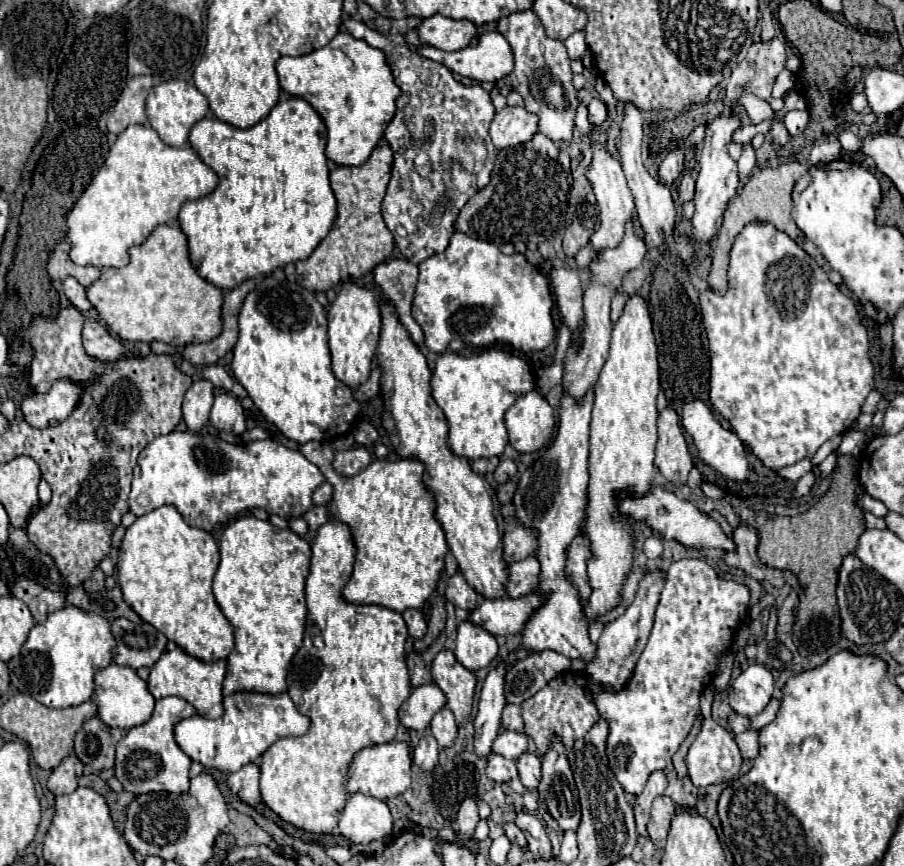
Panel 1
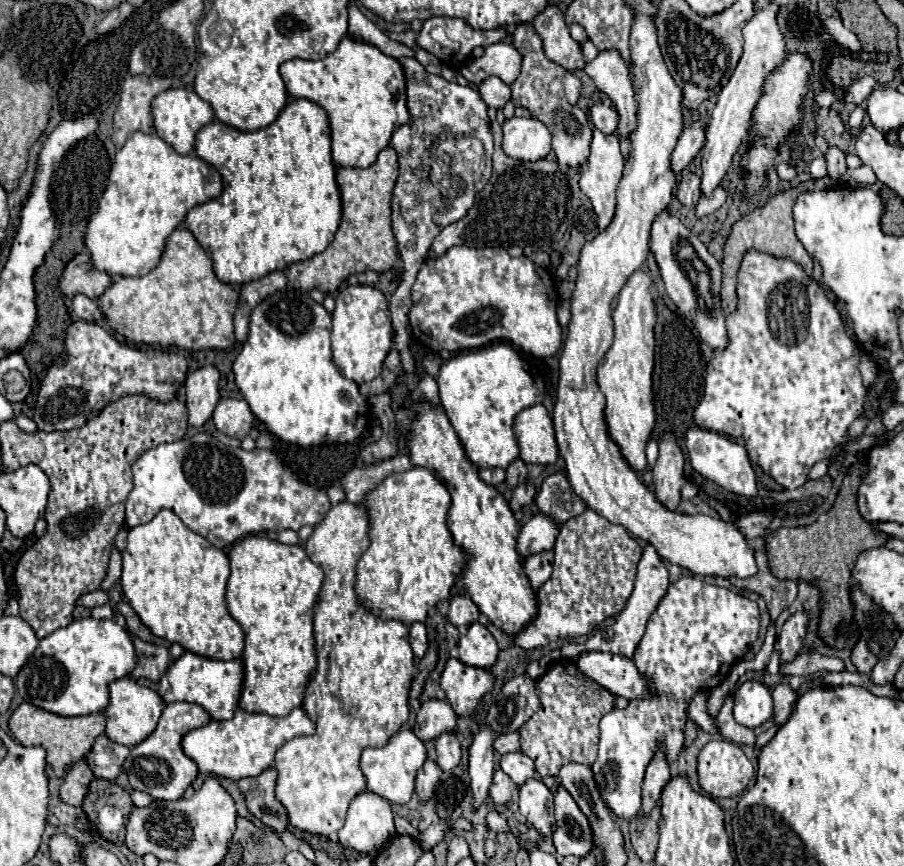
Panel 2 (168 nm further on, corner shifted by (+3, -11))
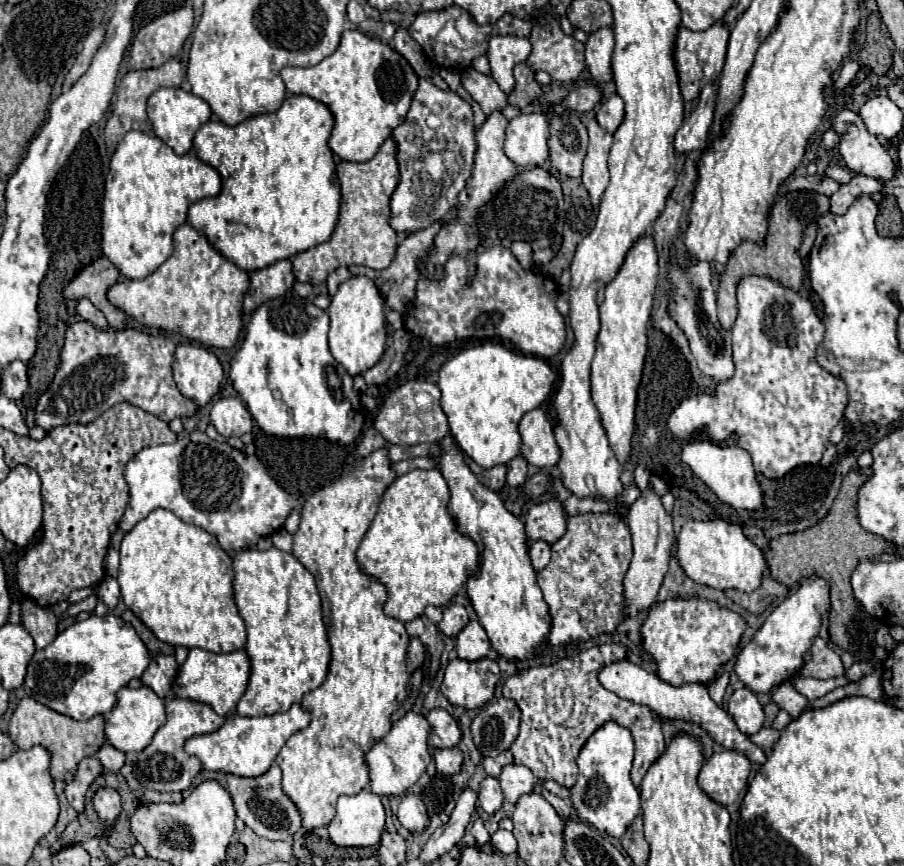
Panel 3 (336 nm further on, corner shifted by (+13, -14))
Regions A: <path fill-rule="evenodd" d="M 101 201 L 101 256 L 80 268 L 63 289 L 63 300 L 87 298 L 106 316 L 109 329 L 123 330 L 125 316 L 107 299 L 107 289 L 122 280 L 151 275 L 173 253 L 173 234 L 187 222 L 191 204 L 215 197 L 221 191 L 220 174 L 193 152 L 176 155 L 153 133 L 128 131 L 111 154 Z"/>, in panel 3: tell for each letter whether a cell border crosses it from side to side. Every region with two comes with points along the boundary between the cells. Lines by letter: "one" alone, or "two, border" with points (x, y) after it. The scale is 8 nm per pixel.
A: two, border (101, 256), (103, 255), (108, 260), (118, 272), (120, 278)

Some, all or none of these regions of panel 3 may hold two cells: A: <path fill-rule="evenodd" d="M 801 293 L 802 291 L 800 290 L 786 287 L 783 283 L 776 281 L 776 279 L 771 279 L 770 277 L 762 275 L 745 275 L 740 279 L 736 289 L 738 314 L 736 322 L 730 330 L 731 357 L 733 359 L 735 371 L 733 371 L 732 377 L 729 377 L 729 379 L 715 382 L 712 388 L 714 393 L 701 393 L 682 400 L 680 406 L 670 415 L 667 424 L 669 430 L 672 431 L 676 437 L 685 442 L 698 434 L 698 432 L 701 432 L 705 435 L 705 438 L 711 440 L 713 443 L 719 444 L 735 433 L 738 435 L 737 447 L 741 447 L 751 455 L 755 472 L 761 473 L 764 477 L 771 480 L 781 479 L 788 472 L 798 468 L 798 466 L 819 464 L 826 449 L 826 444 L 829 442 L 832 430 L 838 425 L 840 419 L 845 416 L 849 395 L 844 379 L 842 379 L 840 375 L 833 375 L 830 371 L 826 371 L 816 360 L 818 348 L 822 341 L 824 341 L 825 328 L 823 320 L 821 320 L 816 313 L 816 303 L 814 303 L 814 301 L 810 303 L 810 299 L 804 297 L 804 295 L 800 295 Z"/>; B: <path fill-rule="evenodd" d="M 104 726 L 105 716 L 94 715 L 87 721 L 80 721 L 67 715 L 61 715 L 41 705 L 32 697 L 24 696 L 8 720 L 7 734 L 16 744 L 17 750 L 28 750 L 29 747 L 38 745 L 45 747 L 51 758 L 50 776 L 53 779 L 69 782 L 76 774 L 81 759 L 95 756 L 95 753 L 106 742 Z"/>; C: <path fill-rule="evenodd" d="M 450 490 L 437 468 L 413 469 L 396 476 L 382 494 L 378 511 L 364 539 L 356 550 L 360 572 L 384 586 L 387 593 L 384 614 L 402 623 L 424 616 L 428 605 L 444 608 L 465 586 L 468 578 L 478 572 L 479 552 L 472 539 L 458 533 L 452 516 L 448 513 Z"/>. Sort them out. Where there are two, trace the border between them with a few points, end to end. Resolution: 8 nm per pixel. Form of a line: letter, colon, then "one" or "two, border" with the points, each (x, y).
A: one
B: one
C: one

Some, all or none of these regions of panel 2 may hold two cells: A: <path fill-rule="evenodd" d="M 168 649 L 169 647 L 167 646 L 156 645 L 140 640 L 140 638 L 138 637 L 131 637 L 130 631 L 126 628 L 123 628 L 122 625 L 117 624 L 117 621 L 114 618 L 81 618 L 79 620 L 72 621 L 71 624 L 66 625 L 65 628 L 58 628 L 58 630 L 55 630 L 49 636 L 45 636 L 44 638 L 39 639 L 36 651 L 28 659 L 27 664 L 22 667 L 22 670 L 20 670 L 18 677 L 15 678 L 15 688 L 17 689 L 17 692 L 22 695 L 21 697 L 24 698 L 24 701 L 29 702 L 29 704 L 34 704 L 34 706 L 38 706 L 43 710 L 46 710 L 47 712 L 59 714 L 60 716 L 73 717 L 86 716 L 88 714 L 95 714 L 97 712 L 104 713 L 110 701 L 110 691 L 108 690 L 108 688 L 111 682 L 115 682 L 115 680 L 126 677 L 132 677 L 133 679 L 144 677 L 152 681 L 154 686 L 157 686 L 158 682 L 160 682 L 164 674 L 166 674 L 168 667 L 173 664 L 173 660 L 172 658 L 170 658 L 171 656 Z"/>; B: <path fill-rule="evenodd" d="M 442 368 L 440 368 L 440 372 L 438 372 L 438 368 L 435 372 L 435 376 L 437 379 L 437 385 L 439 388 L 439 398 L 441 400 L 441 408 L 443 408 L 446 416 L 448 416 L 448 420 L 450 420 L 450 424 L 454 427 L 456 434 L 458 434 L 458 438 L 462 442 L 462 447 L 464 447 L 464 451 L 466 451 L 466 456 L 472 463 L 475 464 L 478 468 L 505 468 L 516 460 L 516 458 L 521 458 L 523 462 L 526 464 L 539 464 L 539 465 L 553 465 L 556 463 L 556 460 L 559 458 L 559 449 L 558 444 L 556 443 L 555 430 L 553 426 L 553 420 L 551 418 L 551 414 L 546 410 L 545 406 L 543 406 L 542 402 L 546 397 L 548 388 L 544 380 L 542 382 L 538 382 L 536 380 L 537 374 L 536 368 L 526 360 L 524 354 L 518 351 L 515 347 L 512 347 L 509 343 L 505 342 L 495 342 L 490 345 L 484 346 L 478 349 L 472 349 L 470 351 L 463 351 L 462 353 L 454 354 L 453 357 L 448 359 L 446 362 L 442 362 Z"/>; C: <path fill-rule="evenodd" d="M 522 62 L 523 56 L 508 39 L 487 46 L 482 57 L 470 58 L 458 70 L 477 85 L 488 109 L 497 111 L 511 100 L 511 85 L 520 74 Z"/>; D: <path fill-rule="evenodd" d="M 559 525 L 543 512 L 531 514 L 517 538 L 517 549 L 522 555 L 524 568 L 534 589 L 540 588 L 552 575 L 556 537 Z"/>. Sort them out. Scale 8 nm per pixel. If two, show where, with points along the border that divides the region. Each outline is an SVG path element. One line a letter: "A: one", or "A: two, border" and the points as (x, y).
A: two, border (132, 637), (137, 662), (130, 672), (131, 676)
B: two, border (541, 403), (534, 403), (524, 408), (514, 418), (513, 432), (519, 448), (519, 456)
C: two, border (477, 85), (488, 75), (496, 75), (510, 85)
D: two, border (552, 549), (537, 551), (524, 559)

